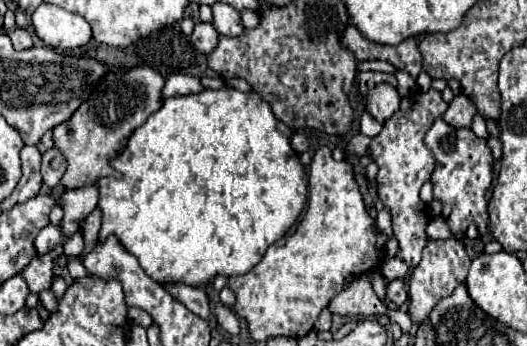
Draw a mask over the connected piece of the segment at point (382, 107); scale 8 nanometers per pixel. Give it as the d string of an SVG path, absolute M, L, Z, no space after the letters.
M379 83L373 89L369 89L365 101L367 101L365 111L373 119L377 119L379 123L385 123L399 109L401 97L397 95L397 89L395 87L391 87L387 83Z

